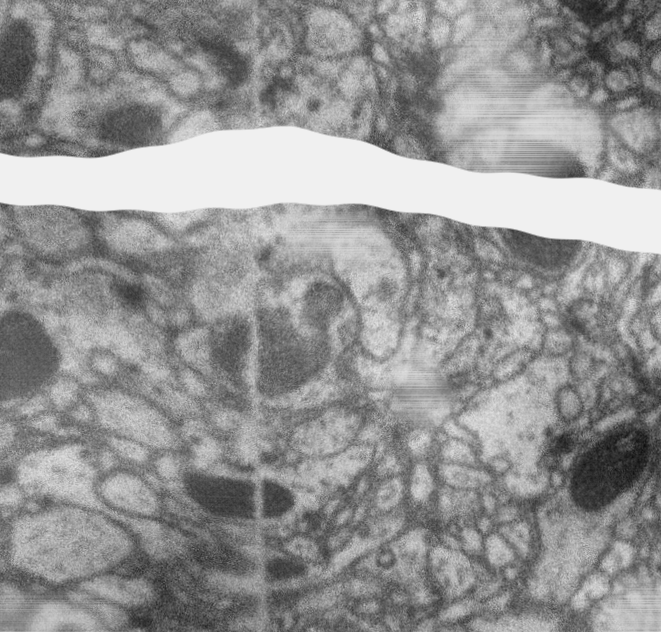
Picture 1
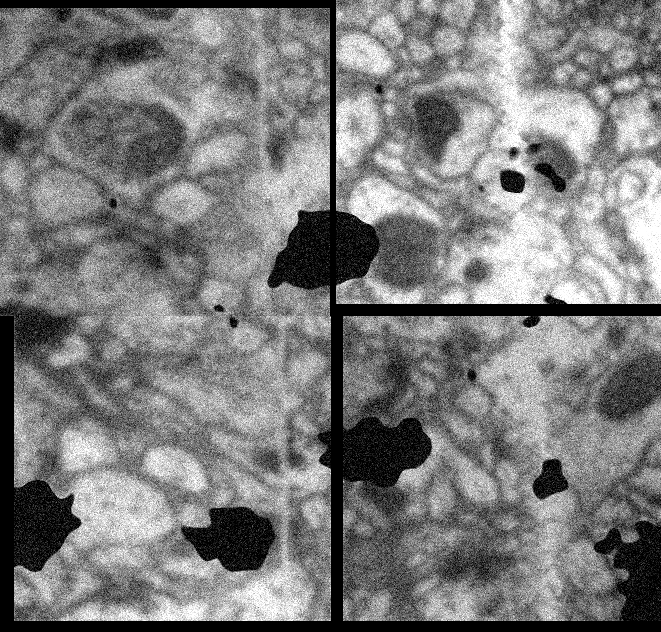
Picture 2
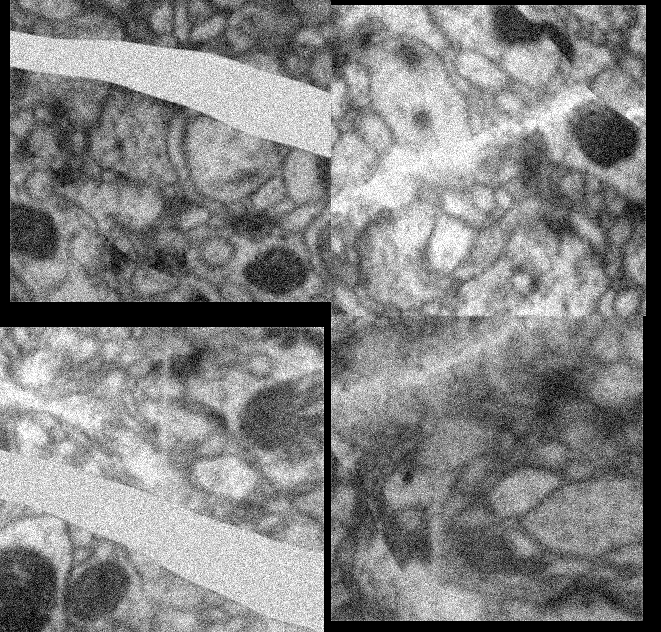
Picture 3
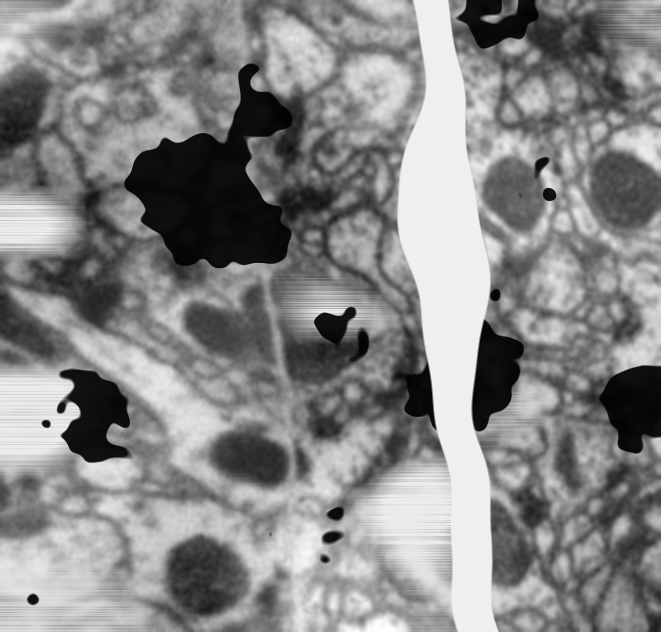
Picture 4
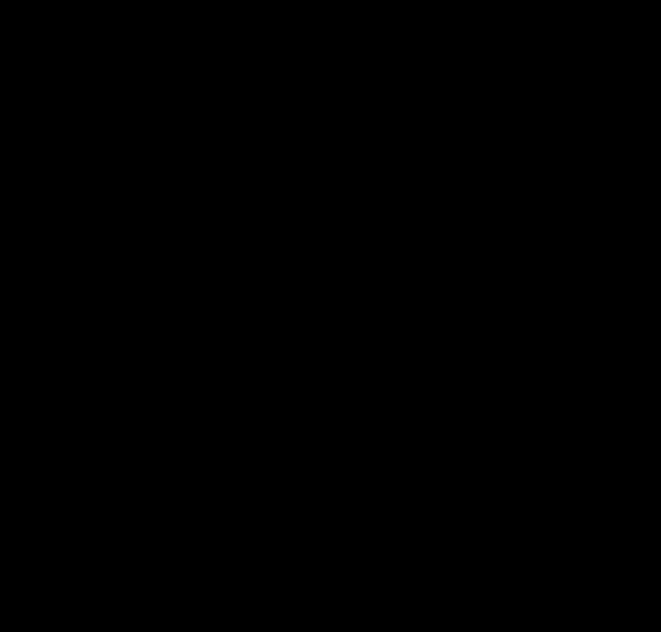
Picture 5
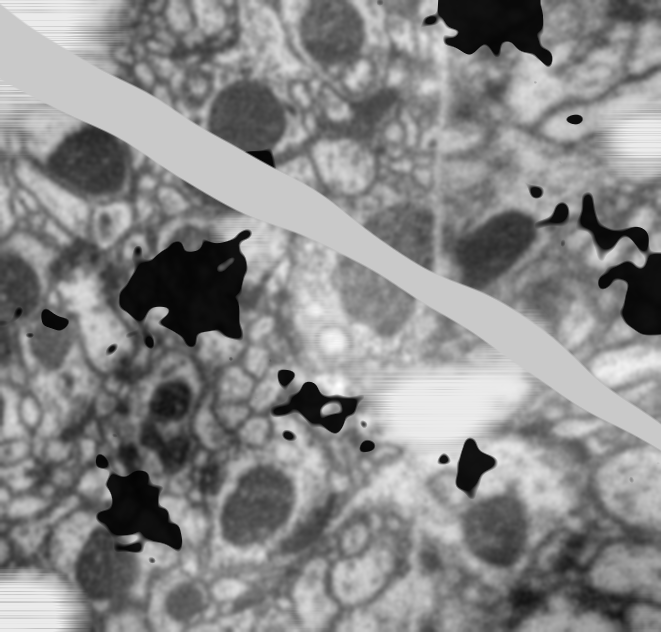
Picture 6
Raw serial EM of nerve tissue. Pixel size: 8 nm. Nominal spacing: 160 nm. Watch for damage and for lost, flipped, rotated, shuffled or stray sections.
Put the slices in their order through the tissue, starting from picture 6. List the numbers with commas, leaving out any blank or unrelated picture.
6, 4, 1, 2, 3

